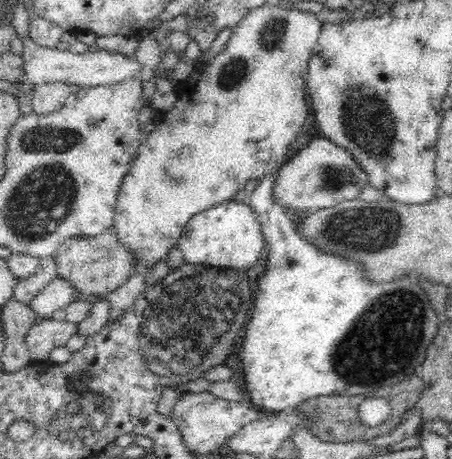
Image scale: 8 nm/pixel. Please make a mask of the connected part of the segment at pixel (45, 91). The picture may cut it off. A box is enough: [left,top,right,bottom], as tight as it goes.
[28,82,72,114]

